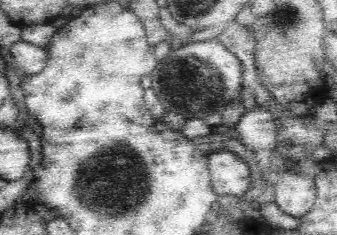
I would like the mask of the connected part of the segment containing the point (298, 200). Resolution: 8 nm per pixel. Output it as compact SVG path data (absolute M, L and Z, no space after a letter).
M312 156L294 162L292 170L280 172L278 182L274 184L274 202L280 206L282 212L304 218L316 204L316 160Z

